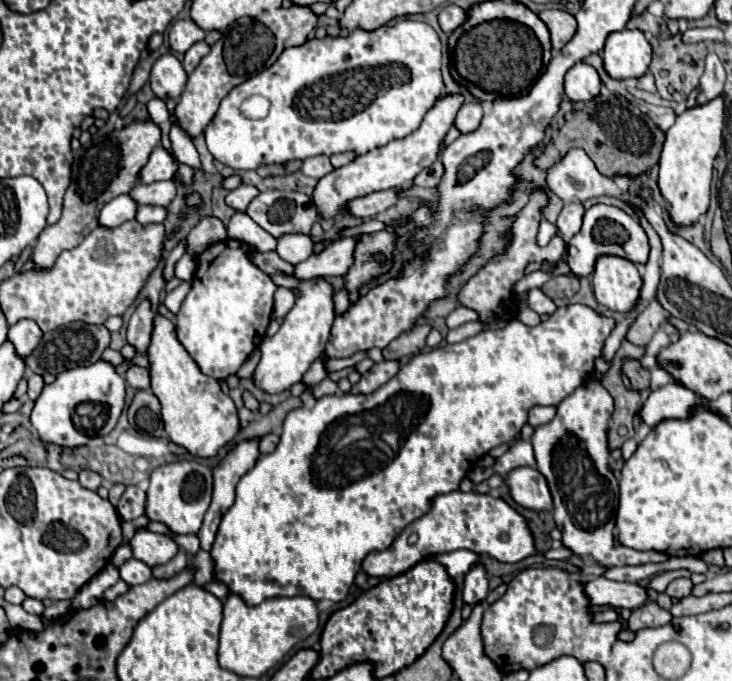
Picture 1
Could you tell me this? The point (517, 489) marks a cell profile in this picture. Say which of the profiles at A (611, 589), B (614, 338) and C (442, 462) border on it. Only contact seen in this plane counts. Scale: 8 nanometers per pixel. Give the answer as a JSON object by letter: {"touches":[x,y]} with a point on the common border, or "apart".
{"A":"apart","B":"apart","C":"apart"}

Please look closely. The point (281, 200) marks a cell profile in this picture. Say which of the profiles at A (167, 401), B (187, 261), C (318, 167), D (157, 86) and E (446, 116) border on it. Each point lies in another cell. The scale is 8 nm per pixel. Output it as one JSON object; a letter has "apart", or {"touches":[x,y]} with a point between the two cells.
{"A":"apart","B":"apart","C":"apart","D":"apart","E":{"touches":[315,206]}}

